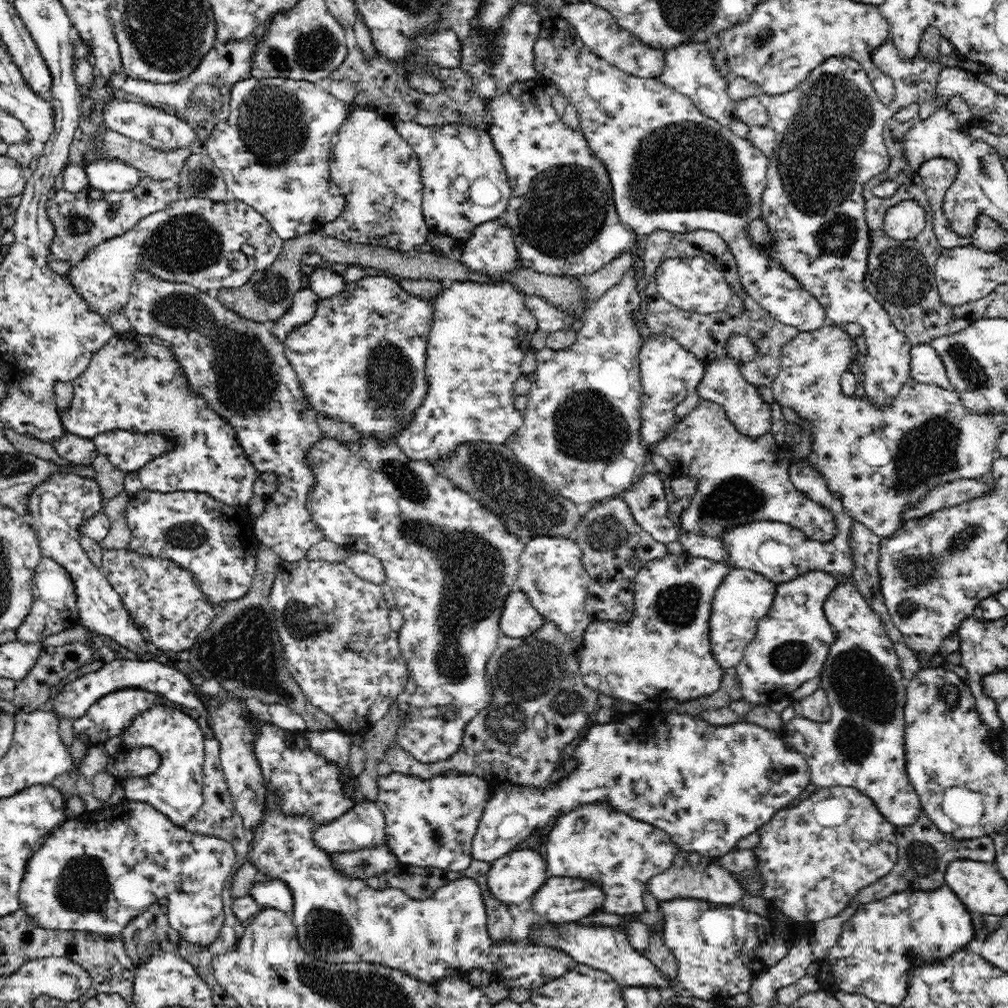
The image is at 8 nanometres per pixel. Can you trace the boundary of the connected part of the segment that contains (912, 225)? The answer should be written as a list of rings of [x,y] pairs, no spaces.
[[[902,200],[887,209],[882,228],[894,241],[914,240],[924,230],[924,209],[917,200]]]

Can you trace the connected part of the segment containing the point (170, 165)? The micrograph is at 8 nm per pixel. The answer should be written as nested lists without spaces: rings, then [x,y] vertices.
[[[104,129],[104,144],[100,142],[100,152],[106,152],[111,159],[121,160],[136,168],[144,176],[154,180],[177,179],[185,160],[203,148],[204,143],[196,138],[190,146],[176,150],[156,150],[147,144],[128,138],[118,132]]]

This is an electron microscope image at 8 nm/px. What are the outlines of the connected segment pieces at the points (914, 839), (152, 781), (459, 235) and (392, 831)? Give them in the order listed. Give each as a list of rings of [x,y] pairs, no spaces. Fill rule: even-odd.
[[[926,816],[918,817],[914,824],[896,827],[898,859],[893,869],[879,878],[874,884],[865,886],[852,898],[852,902],[868,904],[882,900],[894,893],[904,891],[931,891],[944,886],[945,872],[950,862],[957,860],[975,860],[978,862],[992,862],[996,859],[996,848],[991,836],[973,839],[954,838],[946,834]]]
[[[158,703],[148,707],[138,715],[122,736],[122,751],[130,751],[136,747],[150,747],[161,756],[158,770],[146,778],[116,779],[120,783],[125,798],[131,801],[150,803],[156,810],[161,811],[176,826],[184,824],[196,816],[201,809],[204,794],[202,794],[205,762],[205,738],[199,722],[174,707]]]
[[[398,121],[394,125],[400,136],[414,149],[420,161],[423,217],[431,232],[450,235],[452,239],[464,243],[474,233],[478,224],[504,216],[510,201],[511,189],[500,153],[487,130],[458,123],[422,126],[415,122]]]
[[[392,772],[380,776],[378,787],[375,803],[385,814],[385,842],[400,864],[454,872],[470,866],[472,840],[485,804],[492,796],[490,784],[484,778],[448,773],[423,780]]]

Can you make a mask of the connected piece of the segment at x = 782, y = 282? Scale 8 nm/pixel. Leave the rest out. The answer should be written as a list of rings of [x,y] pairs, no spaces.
[[[551,17],[542,20],[542,29],[539,31],[538,40],[534,44],[534,68],[538,71],[540,78],[545,78],[563,94],[565,98],[572,102],[576,107],[579,118],[579,129],[582,131],[586,142],[590,145],[590,152],[594,153],[595,160],[598,160],[608,173],[610,185],[613,188],[613,199],[615,200],[615,209],[617,210],[620,220],[636,235],[650,235],[656,230],[666,230],[670,233],[686,233],[694,230],[710,230],[725,240],[726,245],[730,248],[730,253],[734,254],[734,261],[738,263],[738,277],[745,294],[758,302],[758,305],[768,311],[770,316],[776,318],[782,324],[793,326],[799,332],[812,332],[818,330],[821,326],[828,323],[826,313],[820,302],[809,293],[807,293],[798,281],[794,280],[794,276],[783,270],[778,262],[772,262],[767,254],[764,254],[763,248],[757,243],[753,243],[749,238],[747,228],[748,222],[758,220],[762,217],[762,194],[767,186],[766,170],[768,170],[768,157],[758,147],[750,144],[746,138],[738,137],[732,130],[726,126],[722,126],[712,118],[708,118],[705,114],[698,110],[698,107],[693,103],[691,98],[666,86],[658,78],[640,78],[634,75],[629,75],[616,66],[612,66],[603,58],[595,55],[580,39],[570,25],[562,18]]]

